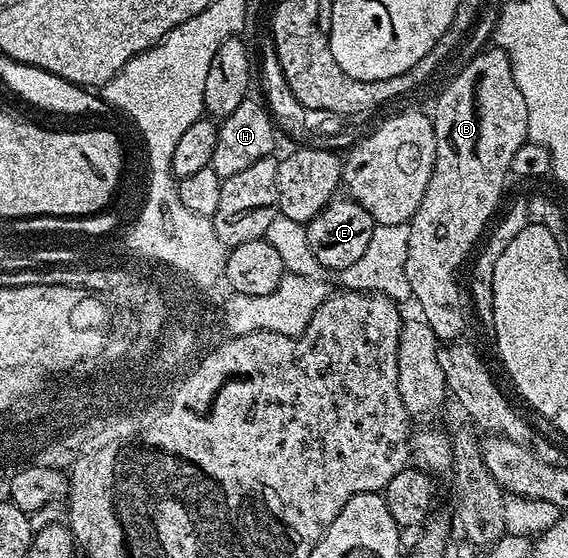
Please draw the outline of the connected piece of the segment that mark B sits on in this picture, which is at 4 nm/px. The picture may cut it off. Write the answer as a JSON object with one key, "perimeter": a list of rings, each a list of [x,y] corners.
{"perimeter":[[[490,48],[484,53],[477,54],[448,83],[447,90],[440,95],[439,102],[435,105],[433,120],[437,139],[437,159],[424,199],[409,222],[411,230],[405,271],[411,284],[411,296],[414,304],[419,304],[419,309],[423,312],[420,313],[422,321],[443,343],[451,343],[462,338],[459,336],[467,325],[469,305],[465,300],[464,290],[463,293],[459,290],[459,268],[467,256],[472,256],[471,248],[475,244],[476,248],[488,232],[492,224],[491,216],[494,215],[495,208],[503,197],[503,188],[507,185],[507,173],[509,175],[512,172],[514,155],[529,141],[525,99],[521,96],[521,87],[517,87],[511,60],[502,49]]]}

